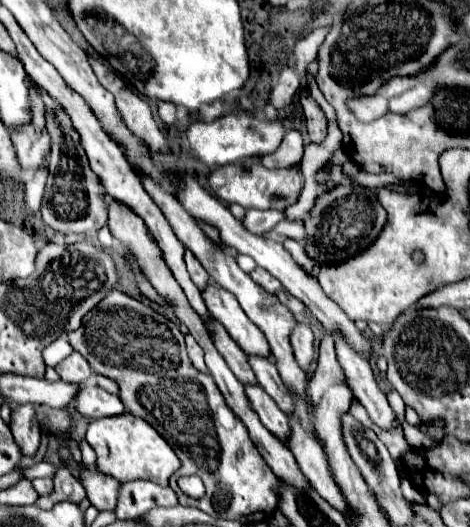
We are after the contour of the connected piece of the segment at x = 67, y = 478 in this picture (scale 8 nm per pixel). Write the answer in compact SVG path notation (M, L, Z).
M62 467L54 477L54 491L46 497L38 497L36 505L40 509L52 509L52 505L58 501L80 503L84 497L86 497L86 493L84 493L84 487L80 485L80 481L68 469Z

